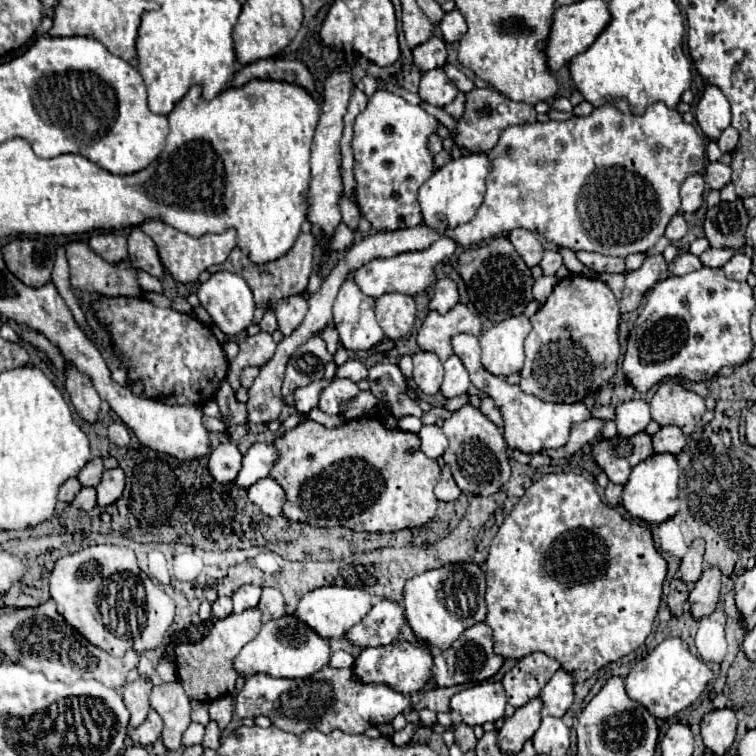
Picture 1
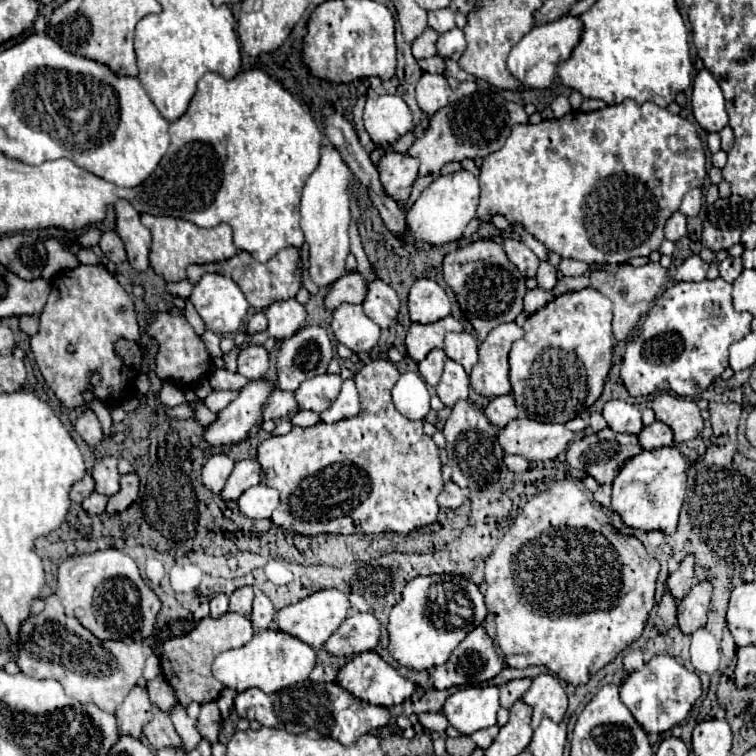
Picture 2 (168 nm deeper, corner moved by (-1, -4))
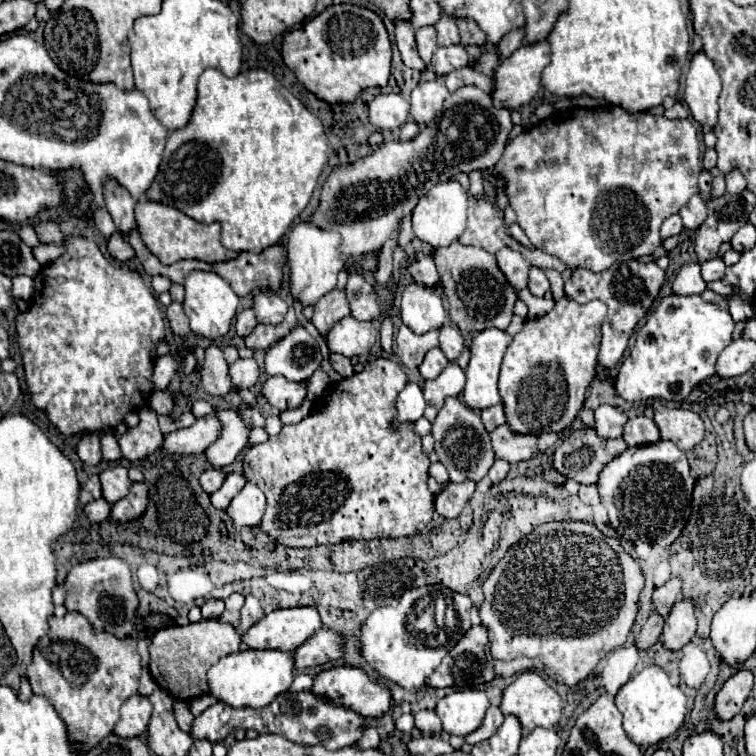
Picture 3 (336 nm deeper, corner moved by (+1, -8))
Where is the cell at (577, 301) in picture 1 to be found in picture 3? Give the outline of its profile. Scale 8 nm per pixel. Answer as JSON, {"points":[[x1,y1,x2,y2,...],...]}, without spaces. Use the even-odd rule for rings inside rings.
{"points":[[563,298,549,314,537,320,525,320,523,330,513,336,505,352,499,374,499,396,511,432,537,436,563,432,571,426,595,378,605,312,607,308,601,300,577,304]]}

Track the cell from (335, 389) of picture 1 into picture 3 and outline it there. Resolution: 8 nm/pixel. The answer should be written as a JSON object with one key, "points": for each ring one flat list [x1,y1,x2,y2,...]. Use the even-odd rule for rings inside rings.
{"points":[[269,376,263,382,261,394,267,398,267,402,273,408,287,410,287,408,297,408,305,400,307,386,303,382,289,382,283,376]]}

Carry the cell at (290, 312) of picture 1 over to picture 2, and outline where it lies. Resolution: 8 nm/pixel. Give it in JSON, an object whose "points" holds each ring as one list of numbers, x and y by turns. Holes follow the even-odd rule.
{"points":[[289,298,289,300,281,300,281,302,271,304,265,310,265,316,269,320,267,332,271,336,275,336,277,340,285,340,285,338,291,338,299,328,303,328,305,318,307,318,307,310,295,298]]}

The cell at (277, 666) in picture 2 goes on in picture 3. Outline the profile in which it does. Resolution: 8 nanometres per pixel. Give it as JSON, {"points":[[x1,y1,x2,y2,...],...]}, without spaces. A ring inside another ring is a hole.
{"points":[[239,650,235,654,229,654,221,658,217,664,213,664,207,672,209,680,209,694,235,708,263,708,271,704,277,694,287,692,295,676,293,658,289,652,281,650]]}

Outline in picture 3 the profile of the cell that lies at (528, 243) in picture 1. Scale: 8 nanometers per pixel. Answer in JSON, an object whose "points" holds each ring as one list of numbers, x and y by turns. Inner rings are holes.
{"points":[[511,248,499,250,495,258,497,258,499,270,505,274,507,282,515,288,515,292,523,290,527,286,527,274,529,274,531,264,519,252,513,252]]}

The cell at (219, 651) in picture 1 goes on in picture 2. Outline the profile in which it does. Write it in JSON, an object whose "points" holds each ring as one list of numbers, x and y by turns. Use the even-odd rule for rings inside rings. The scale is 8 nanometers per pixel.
{"points":[[227,612,225,616,221,616,219,620,213,618,205,618,201,620,189,634,179,636,179,638,171,638,165,642,163,646,163,656,161,656,161,668,163,668,163,676,167,678,167,682,175,688,179,704,189,706,191,700,205,704,205,702,213,702,221,690,225,688,213,674,211,674,211,664,213,660,227,650,245,646,251,638,253,638,255,630,253,624,247,616,239,616,235,612]]}

